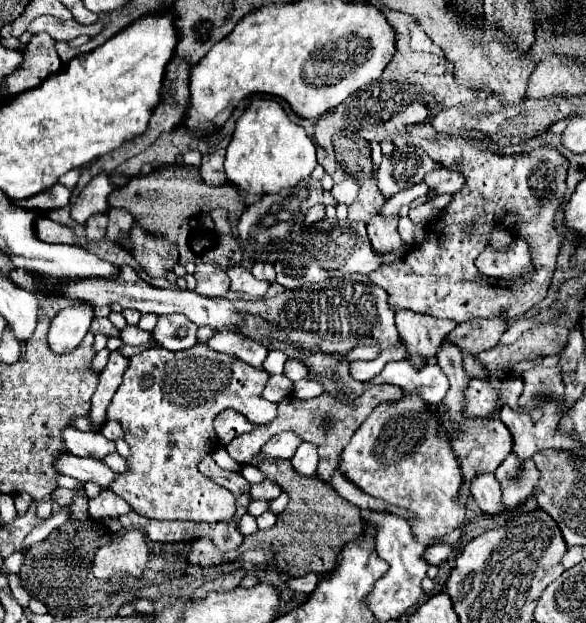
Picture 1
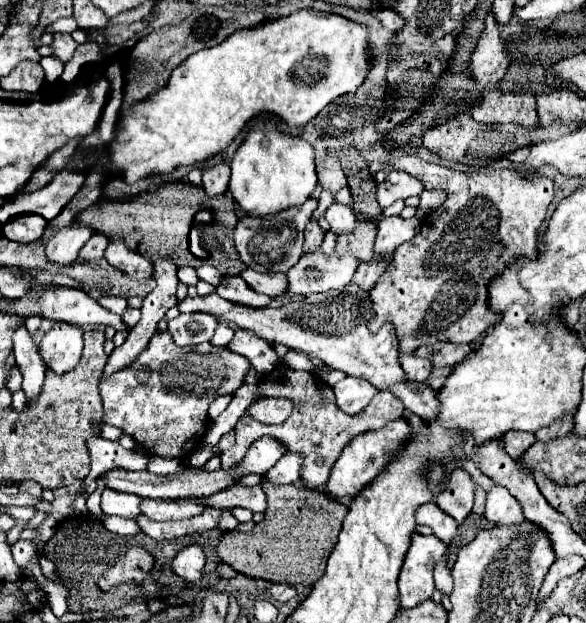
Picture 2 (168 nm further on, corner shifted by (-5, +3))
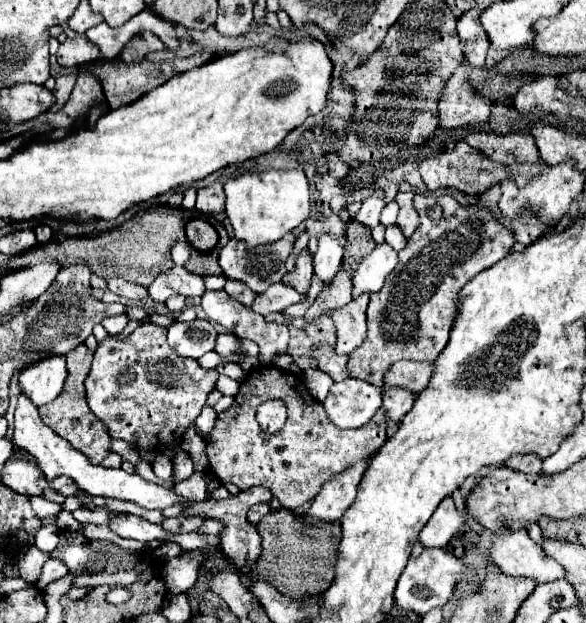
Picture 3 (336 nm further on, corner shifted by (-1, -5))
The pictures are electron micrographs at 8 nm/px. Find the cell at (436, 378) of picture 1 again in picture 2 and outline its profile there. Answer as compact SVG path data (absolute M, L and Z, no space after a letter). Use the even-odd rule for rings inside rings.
M350 376L340 380L332 390L336 394L336 406L350 416L360 414L378 391L368 380Z

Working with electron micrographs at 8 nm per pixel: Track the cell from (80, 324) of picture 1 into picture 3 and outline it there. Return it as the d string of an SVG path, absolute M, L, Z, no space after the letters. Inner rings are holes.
M50 356L50 360L40 360L40 364L28 364L20 374L20 388L36 406L52 402L64 386L68 376L66 356Z

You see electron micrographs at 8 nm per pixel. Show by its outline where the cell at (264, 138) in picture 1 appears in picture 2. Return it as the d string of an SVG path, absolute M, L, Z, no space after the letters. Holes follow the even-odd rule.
M256 124L256 128L246 136L244 144L238 148L230 168L232 178L228 190L232 192L234 202L250 218L264 218L292 206L300 206L316 188L312 146L300 138L278 132L274 124Z

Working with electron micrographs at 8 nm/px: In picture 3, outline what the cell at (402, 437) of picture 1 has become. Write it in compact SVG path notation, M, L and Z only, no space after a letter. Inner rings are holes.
M364 458L356 462L352 468L346 468L344 472L336 474L332 480L328 480L318 496L314 498L310 510L306 512L304 520L314 522L314 520L328 520L328 522L338 522L344 514L344 510L350 508L350 504L356 498L356 486L360 484L366 468L370 464L370 458Z

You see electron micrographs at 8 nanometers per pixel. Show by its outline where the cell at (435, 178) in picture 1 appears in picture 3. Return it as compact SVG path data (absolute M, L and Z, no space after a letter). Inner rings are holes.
M400 192L396 196L396 202L400 206L400 214L398 214L396 224L402 228L402 232L404 232L406 238L420 226L420 216L418 216L412 200L414 200L414 194L412 192Z

